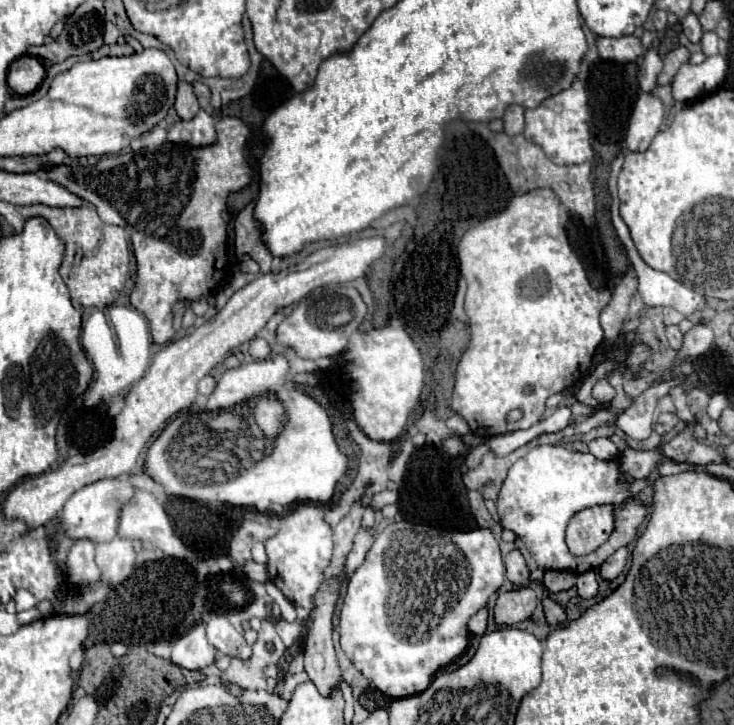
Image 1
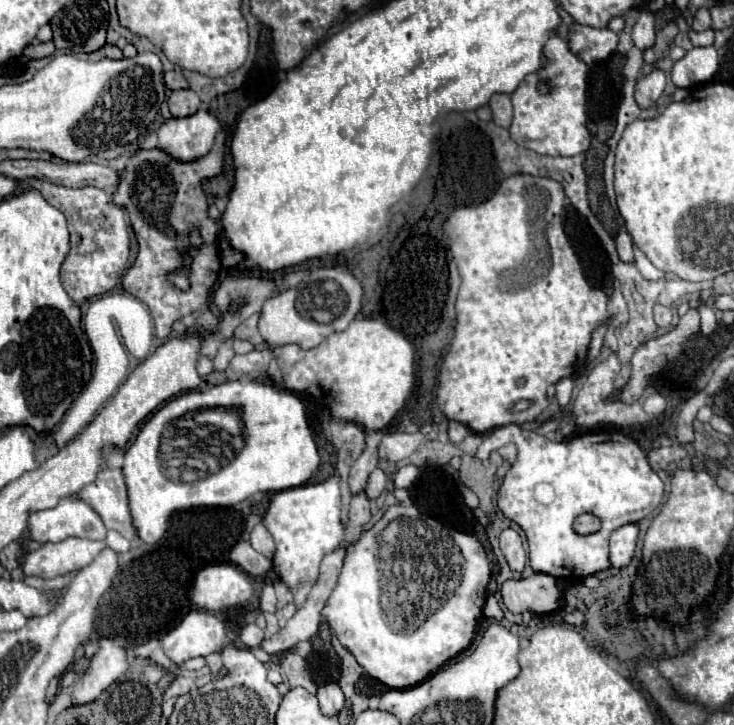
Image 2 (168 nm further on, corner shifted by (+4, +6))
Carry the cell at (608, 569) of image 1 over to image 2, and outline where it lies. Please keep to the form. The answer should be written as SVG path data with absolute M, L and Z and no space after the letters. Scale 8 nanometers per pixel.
M631 522L625 526L619 526L611 532L611 564L613 568L623 568L633 560L635 548L639 538L639 524Z

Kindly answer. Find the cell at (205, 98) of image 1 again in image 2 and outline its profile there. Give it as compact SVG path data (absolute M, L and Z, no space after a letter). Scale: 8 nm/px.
M165 72L163 80L165 80L165 86L167 86L169 90L179 90L179 88L187 88L187 82L185 82L185 78L183 78L183 76L179 74L179 72Z

